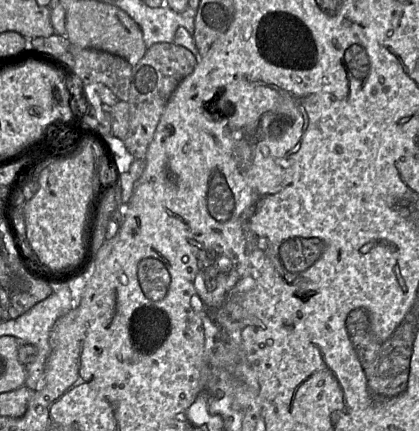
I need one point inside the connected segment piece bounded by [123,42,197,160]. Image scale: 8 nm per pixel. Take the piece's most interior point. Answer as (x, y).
(154, 78)

